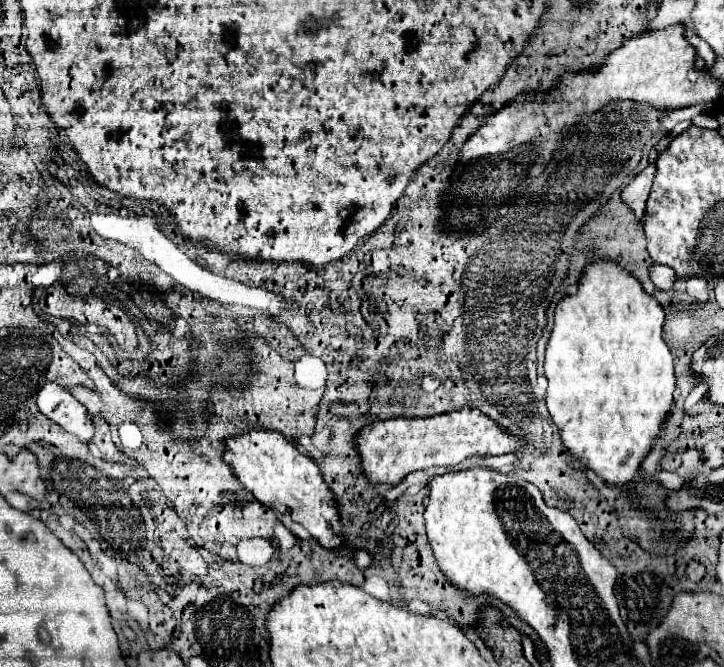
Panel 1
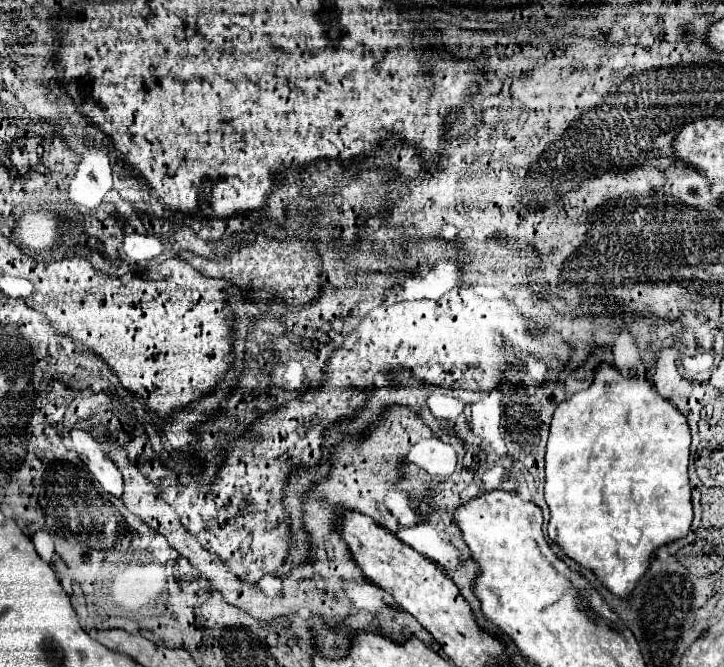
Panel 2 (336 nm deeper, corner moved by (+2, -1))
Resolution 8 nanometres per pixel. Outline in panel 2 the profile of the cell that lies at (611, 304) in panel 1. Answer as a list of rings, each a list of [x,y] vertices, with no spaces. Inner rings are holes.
[[[599,363],[597,367],[595,367],[595,371],[593,371],[593,381],[589,383],[589,387],[585,387],[585,389],[581,389],[581,391],[577,391],[575,395],[571,395],[571,397],[567,397],[563,403],[559,403],[557,405],[557,409],[555,409],[555,413],[553,413],[553,419],[551,419],[551,431],[549,431],[549,441],[547,441],[547,455],[545,455],[545,473],[547,473],[547,481],[545,481],[545,501],[547,501],[547,505],[549,505],[549,509],[551,509],[551,521],[549,521],[549,539],[551,541],[555,541],[555,543],[559,543],[561,547],[563,547],[563,551],[565,551],[565,555],[567,557],[573,557],[577,563],[581,563],[581,565],[585,565],[587,569],[591,569],[591,571],[595,571],[595,575],[603,581],[603,585],[611,591],[611,593],[615,593],[615,595],[619,595],[619,597],[627,597],[631,591],[633,591],[633,585],[639,581],[639,577],[645,573],[645,569],[649,567],[649,559],[651,559],[651,555],[657,551],[657,547],[659,545],[665,545],[665,543],[669,543],[669,541],[675,541],[675,539],[681,539],[681,537],[685,537],[687,535],[687,531],[689,531],[689,525],[691,525],[691,521],[693,521],[693,509],[691,509],[691,491],[689,491],[689,481],[687,481],[687,465],[689,465],[689,443],[691,443],[691,433],[689,433],[689,427],[687,427],[687,417],[671,403],[671,401],[667,401],[665,397],[661,397],[659,393],[657,393],[657,389],[653,387],[653,383],[647,379],[647,377],[639,377],[639,375],[635,375],[633,379],[631,377],[625,377],[619,369],[615,369],[613,365],[609,365],[609,363]]]

